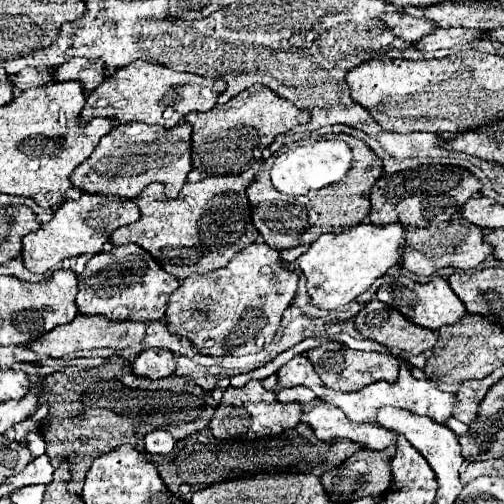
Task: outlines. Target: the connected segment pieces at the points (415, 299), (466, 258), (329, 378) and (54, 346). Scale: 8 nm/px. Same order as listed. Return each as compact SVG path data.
M436 277L434 281L430 283L412 283L408 279L402 281L404 285L400 287L394 287L394 285L384 285L378 289L376 293L376 299L380 299L382 303L394 307L396 311L400 311L408 321L424 327L424 329L430 329L430 331L438 331L440 327L444 325L454 325L456 321L460 321L460 317L466 315L466 307L464 303L456 297L456 293L450 289L448 281L442 279L442 277Z
M458 215L452 217L452 221L448 223L440 223L434 227L426 227L426 229L416 229L416 227L408 227L406 229L406 241L408 241L408 249L404 249L402 255L402 269L414 273L414 275L422 275L422 277L430 277L434 275L438 269L442 267L456 267L462 271L470 271L474 267L478 267L490 253L492 247L488 243L484 243L484 233L480 227L460 219Z
M330 341L330 343L324 343L316 349L310 349L306 355L312 361L320 379L324 381L324 385L332 387L336 391L356 391L356 389L362 389L364 385L370 385L376 381L392 383L392 381L396 381L398 369L400 369L400 361L392 353L350 351L348 347L344 347L338 341Z
M78 315L68 325L58 325L56 329L52 329L52 333L46 333L44 337L28 343L26 347L32 349L38 355L46 355L46 357L52 357L52 359L62 359L62 357L72 359L72 353L78 353L78 351L88 351L88 349L96 349L96 347L126 349L130 345L144 343L144 339L146 339L146 325L144 323L136 323L136 321L110 323L104 317L84 317L84 315Z

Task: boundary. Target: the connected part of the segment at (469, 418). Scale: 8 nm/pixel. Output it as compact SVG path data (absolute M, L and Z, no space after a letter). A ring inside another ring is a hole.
M456 385L456 397L458 397L458 403L456 403L456 409L454 409L454 417L460 419L462 423L472 423L474 417L476 417L476 411L478 411L478 403L474 399L474 395L468 395L470 389L464 387L464 385Z

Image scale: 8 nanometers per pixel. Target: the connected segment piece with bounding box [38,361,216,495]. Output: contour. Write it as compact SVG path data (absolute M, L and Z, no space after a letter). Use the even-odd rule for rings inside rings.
M112 361L94 369L66 367L52 373L44 379L44 393L38 403L48 405L48 415L40 421L46 455L54 467L68 461L72 475L68 491L74 495L82 493L82 483L94 457L124 443L142 451L146 433L156 429L166 429L176 441L182 441L206 429L216 409L210 393L192 383L190 377L172 375L166 379L144 379L136 377L122 361Z

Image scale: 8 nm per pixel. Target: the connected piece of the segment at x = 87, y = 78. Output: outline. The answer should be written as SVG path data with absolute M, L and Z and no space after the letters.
M74 57L72 61L62 63L60 67L54 69L52 81L80 81L84 85L84 91L96 89L104 81L104 65L102 61L90 61L82 57Z

